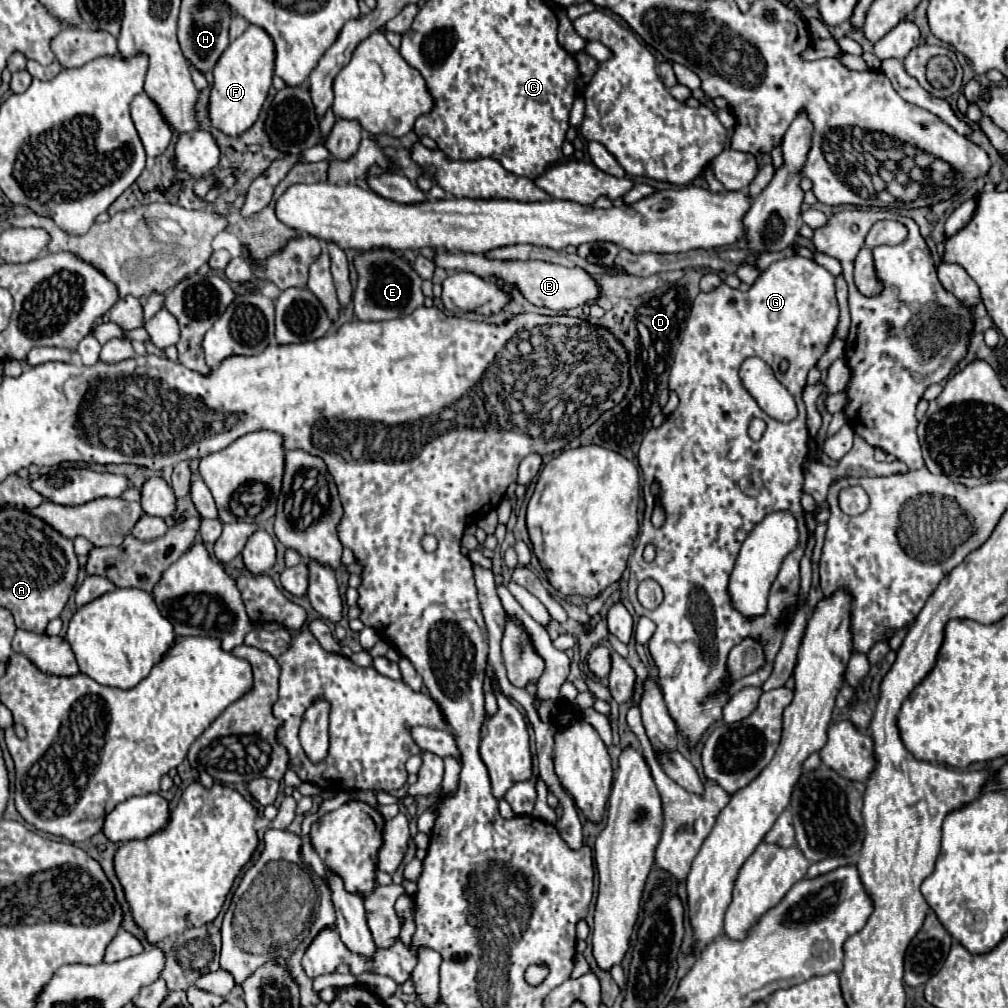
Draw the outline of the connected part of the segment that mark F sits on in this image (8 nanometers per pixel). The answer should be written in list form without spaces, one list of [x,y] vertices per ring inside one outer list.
[[[248,25],[248,29],[230,43],[214,67],[214,87],[210,95],[210,119],[214,127],[230,137],[238,137],[252,127],[266,101],[272,77],[274,41],[270,41],[270,35],[262,27]]]

